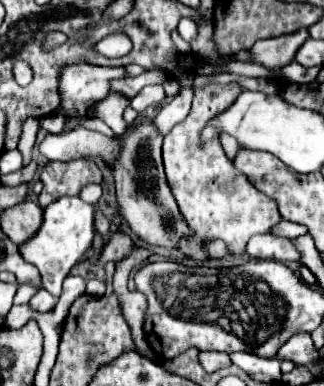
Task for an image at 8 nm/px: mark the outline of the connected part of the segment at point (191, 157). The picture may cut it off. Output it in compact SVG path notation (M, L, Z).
M188 73L178 79L180 87L190 87L194 91L194 101L188 117L172 127L172 131L164 137L164 147L162 147L162 157L164 157L164 167L166 167L166 179L168 185L172 187L172 193L176 197L176 203L186 219L186 223L196 231L194 239L180 247L182 253L190 255L192 259L204 261L208 259L202 243L204 241L214 241L222 239L230 251L230 255L244 255L244 247L252 235L258 233L270 233L274 225L280 223L280 213L278 207L272 199L266 199L266 195L260 195L240 171L234 169L232 161L226 157L220 141L212 137L210 141L202 141L200 133L202 129L222 111L226 111L236 97L244 91L240 83L206 83L202 87L194 85L194 75Z

